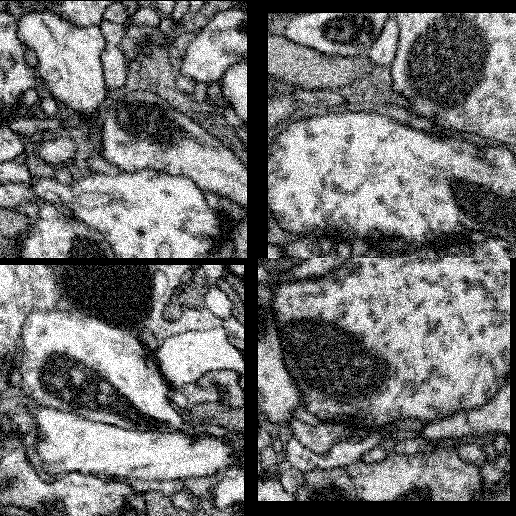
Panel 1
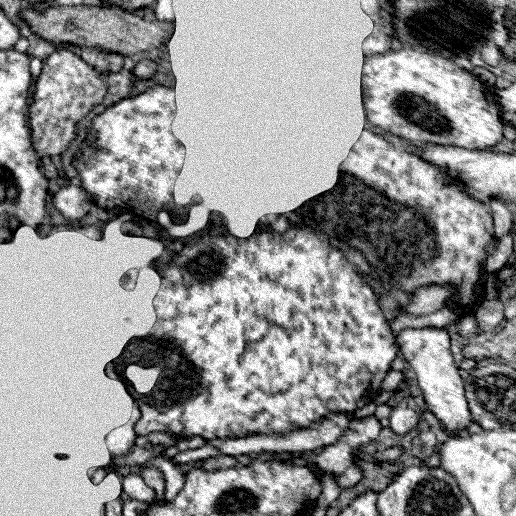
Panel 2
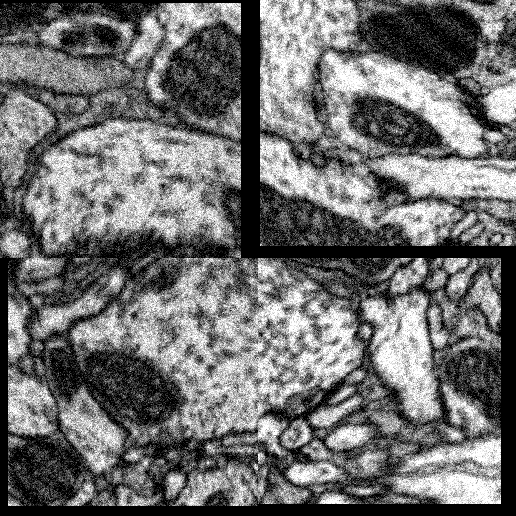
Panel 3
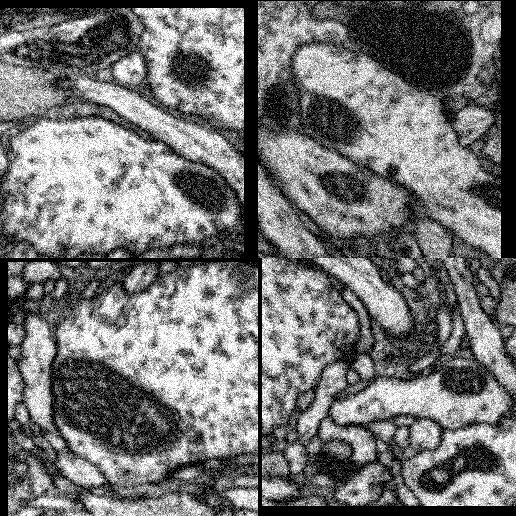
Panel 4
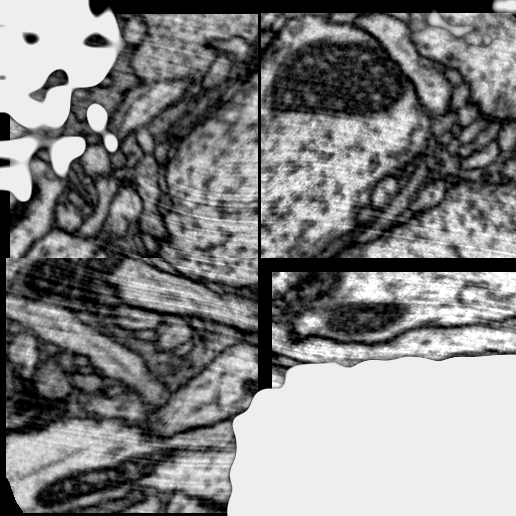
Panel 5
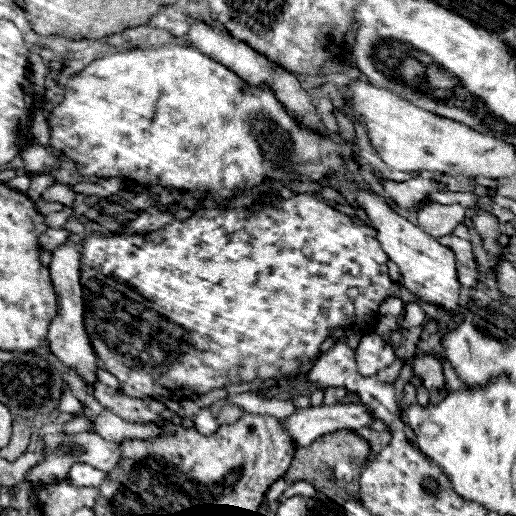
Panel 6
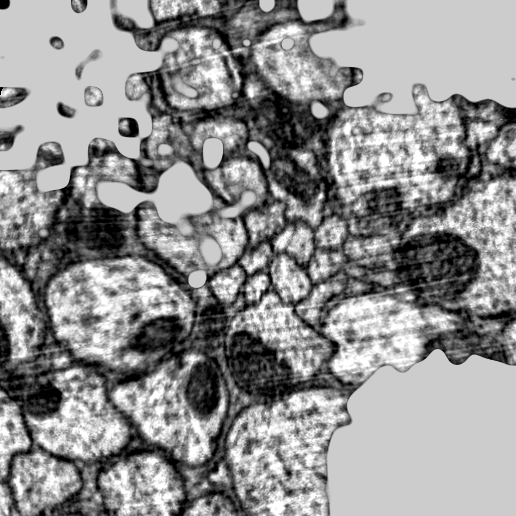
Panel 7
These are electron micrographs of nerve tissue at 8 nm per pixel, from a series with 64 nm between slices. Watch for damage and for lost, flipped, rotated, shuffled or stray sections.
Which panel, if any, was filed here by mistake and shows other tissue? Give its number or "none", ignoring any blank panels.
7

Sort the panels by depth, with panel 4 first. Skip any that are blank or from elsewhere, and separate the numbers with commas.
4, 5, 6, 1, 3, 2

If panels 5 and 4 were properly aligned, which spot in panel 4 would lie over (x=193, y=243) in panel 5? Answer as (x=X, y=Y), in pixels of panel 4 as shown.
(x=315, y=354)

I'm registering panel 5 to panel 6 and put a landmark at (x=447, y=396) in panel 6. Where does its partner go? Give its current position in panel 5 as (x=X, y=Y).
(x=53, y=209)

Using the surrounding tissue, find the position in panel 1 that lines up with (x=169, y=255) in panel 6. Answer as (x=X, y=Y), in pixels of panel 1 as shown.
(x=366, y=284)

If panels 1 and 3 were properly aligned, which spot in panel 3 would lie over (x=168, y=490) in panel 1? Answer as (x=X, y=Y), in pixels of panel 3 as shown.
(x=483, y=210)

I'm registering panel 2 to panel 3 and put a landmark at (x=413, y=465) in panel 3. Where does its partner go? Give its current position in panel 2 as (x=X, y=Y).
(x=443, y=445)

